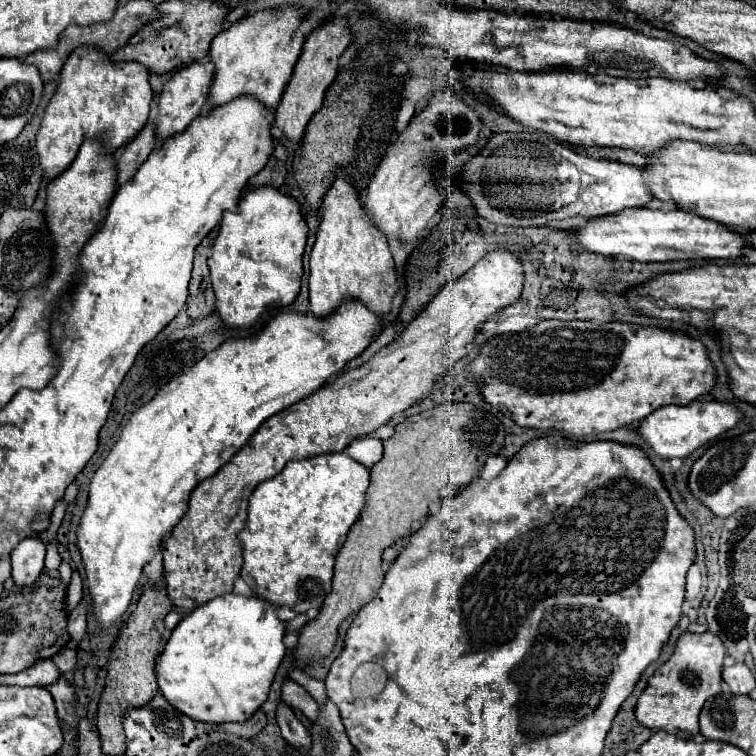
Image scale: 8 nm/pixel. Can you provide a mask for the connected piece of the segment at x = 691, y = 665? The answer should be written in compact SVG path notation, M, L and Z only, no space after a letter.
M683 633L671 659L657 669L657 673L649 679L647 689L639 697L635 709L639 723L651 729L663 729L681 739L695 739L699 735L699 713L703 703L721 691L725 655L727 649L715 633Z

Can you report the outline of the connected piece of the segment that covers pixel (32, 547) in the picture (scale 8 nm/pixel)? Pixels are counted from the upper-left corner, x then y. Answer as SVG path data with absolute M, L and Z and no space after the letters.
M39 535L25 537L19 543L19 547L15 547L11 553L15 585L25 587L35 583L35 579L43 571L43 561L45 561L45 545L41 537Z

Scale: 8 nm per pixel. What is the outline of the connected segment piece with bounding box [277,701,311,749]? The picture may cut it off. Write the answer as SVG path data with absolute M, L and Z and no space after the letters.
M285 701L277 703L277 725L281 729L281 735L287 743L293 747L309 747L309 731L301 725L301 721L291 713L291 707Z

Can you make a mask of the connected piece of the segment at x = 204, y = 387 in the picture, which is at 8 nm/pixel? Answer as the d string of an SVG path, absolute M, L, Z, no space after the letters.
M345 299L327 317L301 315L295 311L277 313L261 331L221 343L187 373L171 379L149 403L141 405L131 415L121 437L91 479L87 509L77 529L79 549L87 571L87 589L93 597L95 615L101 625L113 625L117 617L127 611L133 589L143 573L143 565L153 559L163 535L171 531L187 511L189 495L195 485L213 477L225 463L229 463L265 419L315 393L333 373L343 371L351 359L359 357L369 347L375 339L375 331L381 329L379 325L383 325L381 319L357 299Z

